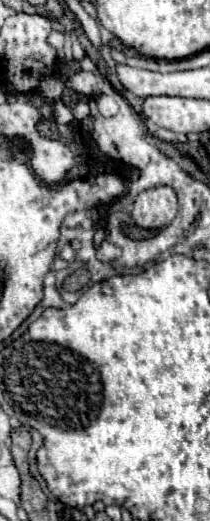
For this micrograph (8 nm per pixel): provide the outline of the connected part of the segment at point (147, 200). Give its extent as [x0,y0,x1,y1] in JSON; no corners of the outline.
[131,186,177,230]

